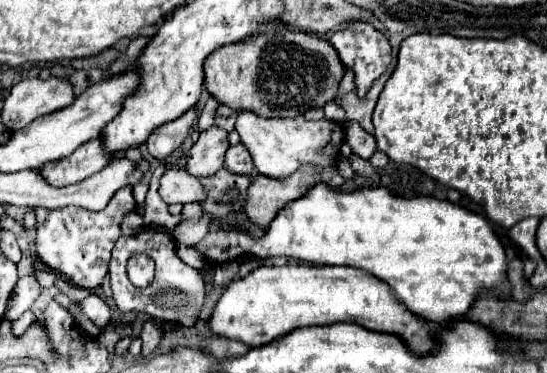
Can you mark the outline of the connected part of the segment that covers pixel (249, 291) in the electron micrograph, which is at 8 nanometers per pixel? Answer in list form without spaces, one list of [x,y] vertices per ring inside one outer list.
[[[261,265],[243,279],[231,281],[225,287],[223,295],[219,297],[211,313],[211,319],[207,321],[207,327],[219,337],[241,341],[249,347],[259,347],[273,341],[275,337],[291,333],[297,327],[335,325],[335,323],[355,323],[371,331],[399,333],[407,341],[407,345],[411,345],[411,349],[427,349],[427,333],[431,333],[425,321],[421,321],[415,313],[411,313],[407,307],[395,301],[387,285],[383,285],[383,281],[375,279],[373,275],[353,267],[311,267],[311,265],[281,265],[281,267]]]

